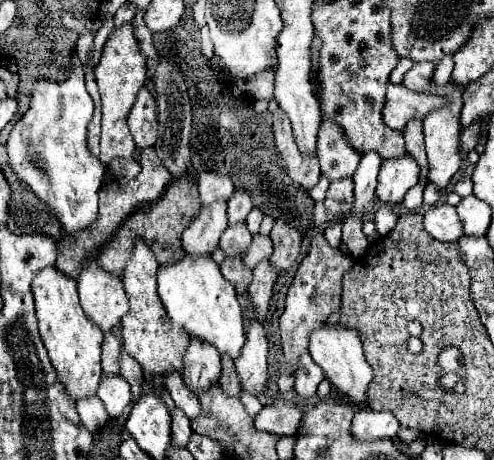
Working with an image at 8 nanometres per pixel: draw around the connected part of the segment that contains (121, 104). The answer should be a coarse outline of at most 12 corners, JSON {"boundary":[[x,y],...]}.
{"boundary":[[131,24],[113,30],[95,80],[103,100],[101,164],[131,158],[127,114],[147,60]]}

